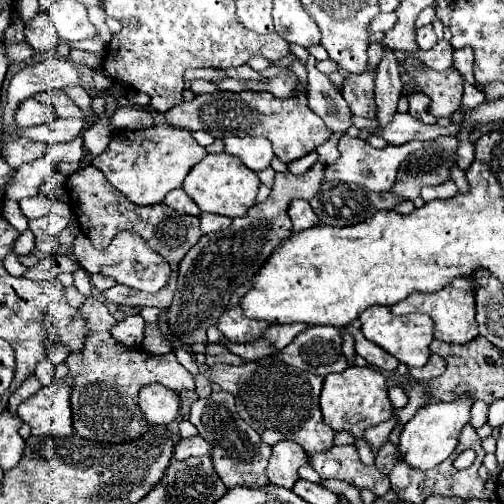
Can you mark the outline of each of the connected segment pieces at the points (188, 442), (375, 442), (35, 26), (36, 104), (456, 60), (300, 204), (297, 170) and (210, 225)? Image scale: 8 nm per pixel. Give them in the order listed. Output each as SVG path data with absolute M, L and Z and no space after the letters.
M191 436L191 438L181 438L179 444L175 446L175 460L185 460L189 456L209 456L211 448L207 444L207 440L203 440L201 436Z
M393 413L391 418L389 418L389 422L381 422L381 424L377 424L377 426L373 426L373 428L367 428L365 430L365 442L371 446L371 450L373 450L373 454L377 454L379 452L379 448L387 442L387 438L389 438L389 434L391 434L391 430L397 426L397 414Z
M39 12L33 20L25 24L25 38L35 48L35 52L54 56L57 52L57 32L47 14Z
M35 98L25 100L15 114L15 120L19 126L39 126L39 124L53 122L55 118L57 118L57 112L53 112L51 106L45 106Z
M471 48L455 50L455 52L453 52L453 66L463 74L463 78L465 78L471 86L477 86L477 82L475 82L475 78L473 78L473 50L471 50Z
M293 200L287 208L287 214L293 222L293 232L301 232L301 230L307 230L307 228L313 228L319 224L315 212L311 210L309 202L307 200Z
M311 152L311 154L303 156L301 160L289 162L289 164L287 164L287 170L289 170L291 174L303 174L305 170L309 170L309 166L311 166L315 160L317 160L317 152Z
M201 212L197 218L199 218L199 222L201 222L201 232L203 232L203 234L221 232L221 230L225 230L225 228L231 224L231 220L229 220L227 216L217 216L217 214L203 214L203 212Z

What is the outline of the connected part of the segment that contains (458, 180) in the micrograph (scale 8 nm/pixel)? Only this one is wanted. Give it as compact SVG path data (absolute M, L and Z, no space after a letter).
M457 165L451 168L451 178L454 180L460 192L466 193L469 191L470 187L465 177L465 173Z

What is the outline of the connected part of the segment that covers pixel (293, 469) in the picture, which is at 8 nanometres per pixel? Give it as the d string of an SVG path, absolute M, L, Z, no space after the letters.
M281 440L273 446L273 454L267 466L267 476L271 484L283 486L283 488L293 488L293 484L299 480L299 466L307 464L305 450L291 442L291 440Z

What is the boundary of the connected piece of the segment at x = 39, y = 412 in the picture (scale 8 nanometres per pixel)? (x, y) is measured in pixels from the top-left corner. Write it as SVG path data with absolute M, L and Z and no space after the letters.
M49 384L43 386L35 396L21 402L17 414L25 424L31 426L35 436L71 436L71 408L69 408L71 384Z

